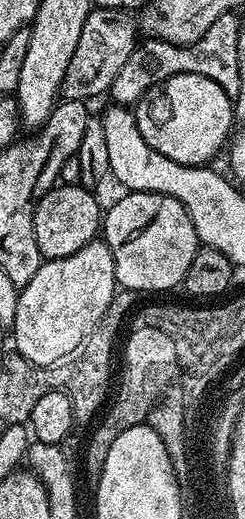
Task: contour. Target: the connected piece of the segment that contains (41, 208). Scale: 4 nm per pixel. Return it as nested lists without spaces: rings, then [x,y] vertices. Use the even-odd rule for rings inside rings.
[[[57,183],[53,185],[46,195],[42,195],[36,202],[34,211],[34,239],[38,243],[38,251],[41,258],[53,261],[62,259],[66,255],[74,255],[74,251],[82,251],[86,243],[97,240],[102,229],[102,205],[96,202],[97,194],[93,190],[85,189],[83,185],[65,185]]]

